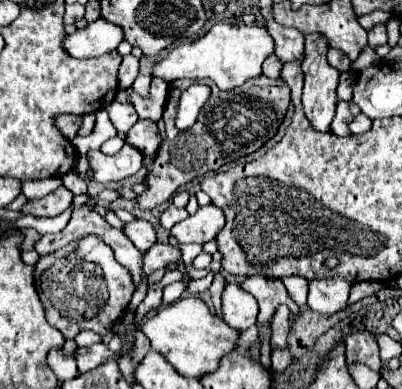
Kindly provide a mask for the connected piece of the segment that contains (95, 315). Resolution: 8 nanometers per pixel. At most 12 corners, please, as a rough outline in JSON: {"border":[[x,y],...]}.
{"border":[[86,235],[34,265],[66,339],[110,333],[136,289]]}

